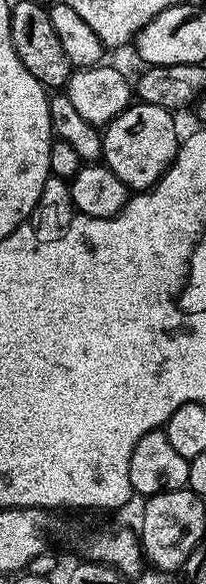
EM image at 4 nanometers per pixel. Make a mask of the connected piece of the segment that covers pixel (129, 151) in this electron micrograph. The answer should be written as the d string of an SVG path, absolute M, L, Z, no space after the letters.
M138 101L126 107L124 113L120 113L106 124L102 131L102 159L106 167L112 169L112 173L116 173L116 177L120 177L120 181L124 181L124 185L129 187L131 192L147 191L172 165L180 146L180 134L178 135L174 118L176 118L175 112L167 108Z

